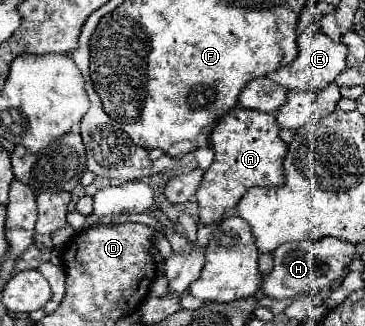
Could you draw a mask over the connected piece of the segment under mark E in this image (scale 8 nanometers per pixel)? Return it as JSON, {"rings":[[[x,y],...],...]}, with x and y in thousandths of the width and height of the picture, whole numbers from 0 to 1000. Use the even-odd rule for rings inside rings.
{"rings":[[[868,80],[836,86],[836,98],[819,110],[819,166],[814,178],[753,221],[737,227],[737,239],[759,258],[770,258],[786,276],[885,276],[896,258],[907,258],[945,209],[951,209],[951,141],[940,129],[912,129],[901,110],[890,110]]]}

